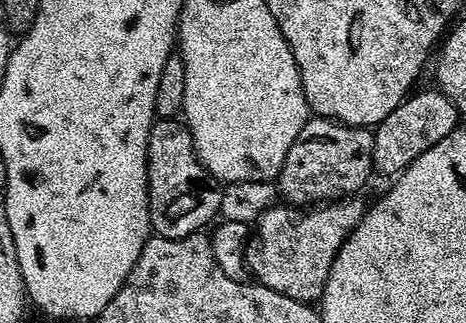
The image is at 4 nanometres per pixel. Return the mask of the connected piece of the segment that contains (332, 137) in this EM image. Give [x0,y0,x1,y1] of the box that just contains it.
[276,117,374,208]

